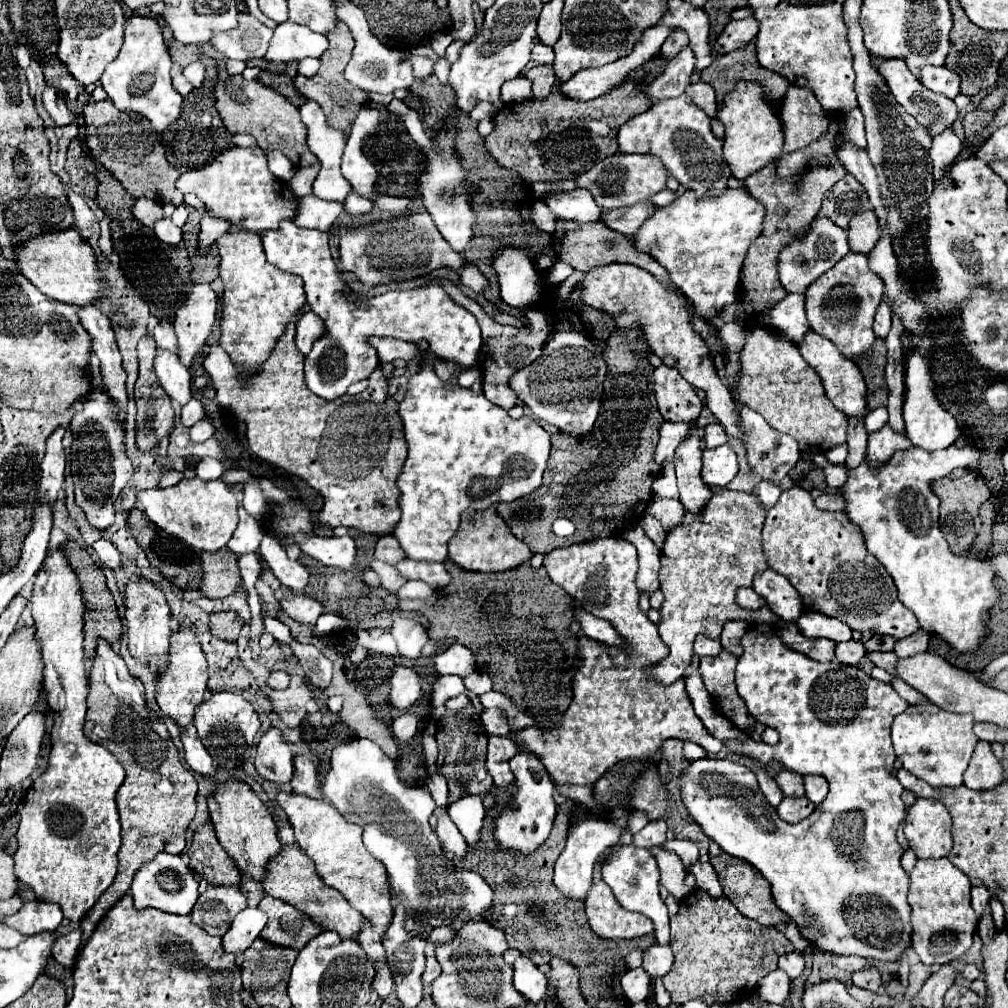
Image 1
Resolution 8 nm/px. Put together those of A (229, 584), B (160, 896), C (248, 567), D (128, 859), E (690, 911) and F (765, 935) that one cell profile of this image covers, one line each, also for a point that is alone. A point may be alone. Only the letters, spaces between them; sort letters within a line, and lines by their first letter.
A
B
C
D
E F

